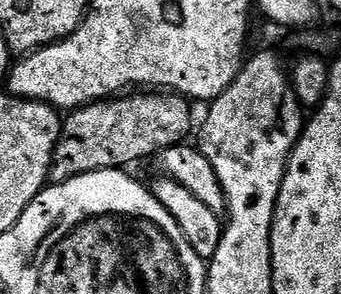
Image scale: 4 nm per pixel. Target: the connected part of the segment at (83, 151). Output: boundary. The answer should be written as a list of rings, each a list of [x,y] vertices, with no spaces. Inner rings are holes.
[[[136,91],[131,95],[121,96],[119,99],[93,101],[91,105],[85,105],[83,109],[71,110],[62,121],[60,141],[56,144],[56,150],[52,156],[51,180],[59,183],[99,169],[132,167],[128,165],[142,160],[143,157],[155,158],[164,149],[181,144],[187,138],[184,136],[192,129],[191,107],[193,108],[185,98],[171,91]]]

